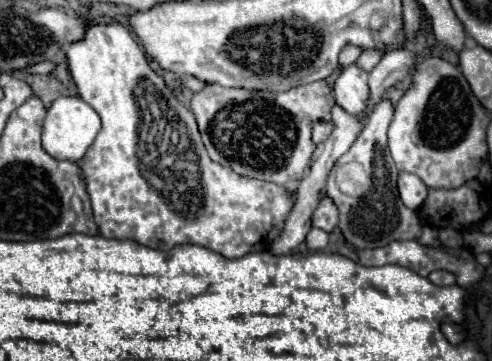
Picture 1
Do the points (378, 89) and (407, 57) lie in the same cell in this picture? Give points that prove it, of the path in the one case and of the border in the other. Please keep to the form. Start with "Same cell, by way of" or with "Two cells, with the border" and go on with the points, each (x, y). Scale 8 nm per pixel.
Same cell, by way of (378, 82), (386, 71)

